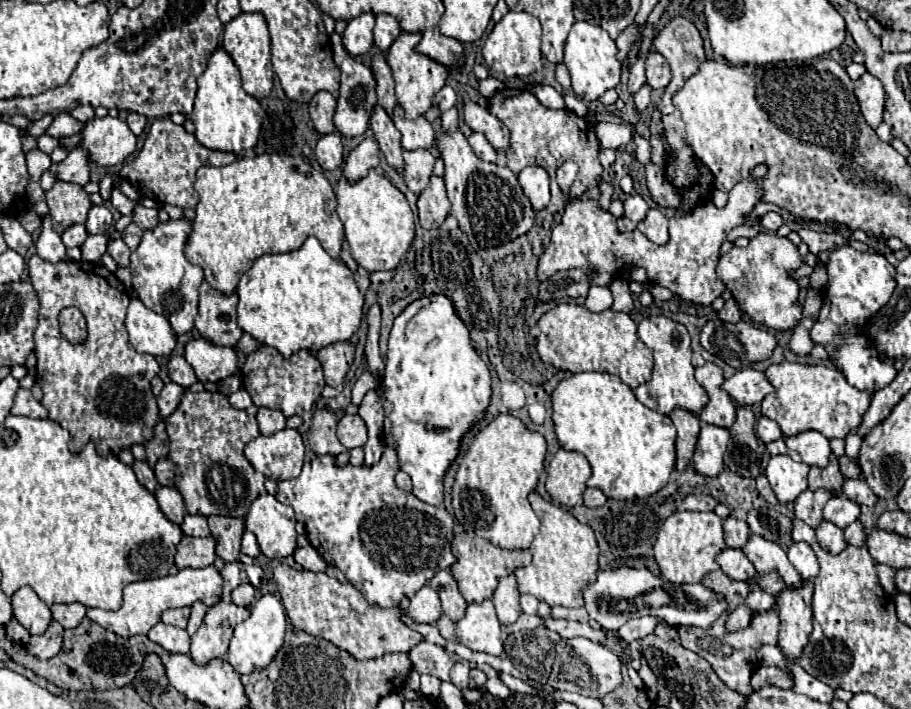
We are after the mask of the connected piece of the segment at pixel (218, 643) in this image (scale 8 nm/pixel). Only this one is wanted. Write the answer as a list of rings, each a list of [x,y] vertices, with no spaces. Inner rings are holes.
[[[218,601],[216,605],[212,605],[204,617],[204,623],[192,635],[190,657],[200,665],[208,663],[214,657],[222,657],[228,651],[234,627],[248,617],[250,611],[234,603]]]

